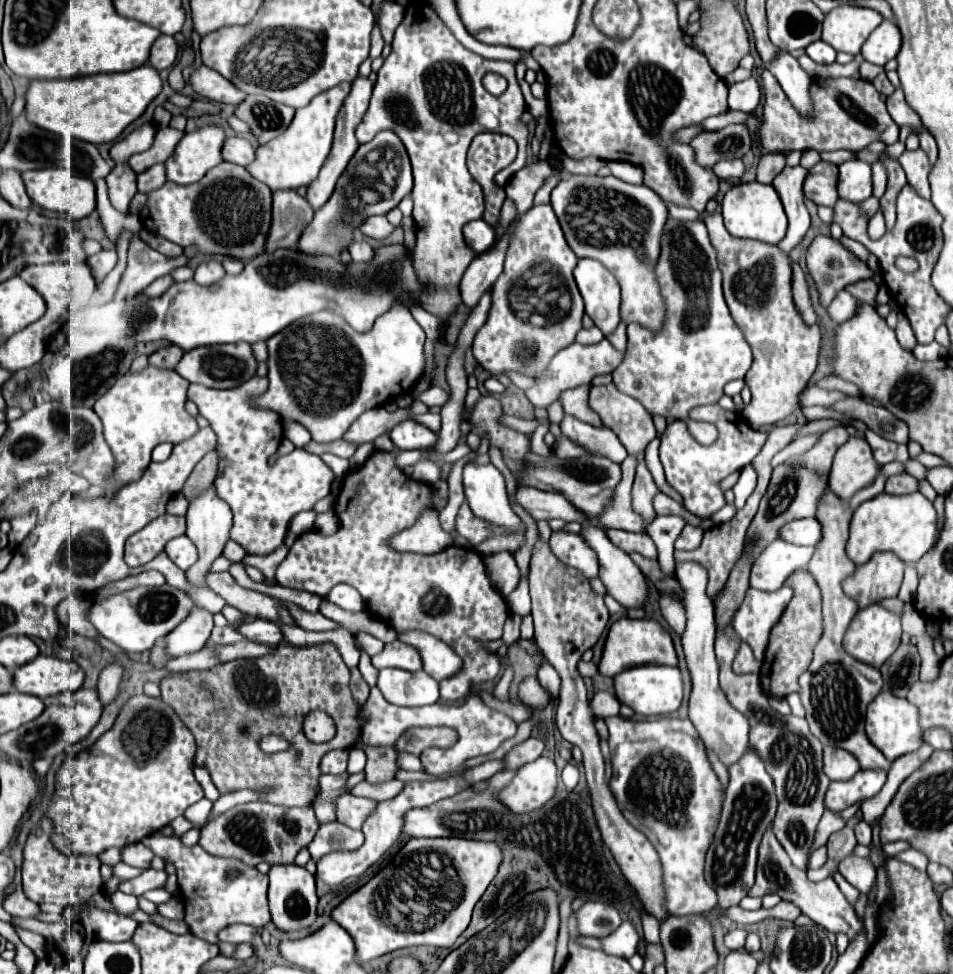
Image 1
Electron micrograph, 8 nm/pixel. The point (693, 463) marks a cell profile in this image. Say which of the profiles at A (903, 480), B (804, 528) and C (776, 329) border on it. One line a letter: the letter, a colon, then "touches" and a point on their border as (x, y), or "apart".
A: apart
B: apart
C: touches (749, 424)

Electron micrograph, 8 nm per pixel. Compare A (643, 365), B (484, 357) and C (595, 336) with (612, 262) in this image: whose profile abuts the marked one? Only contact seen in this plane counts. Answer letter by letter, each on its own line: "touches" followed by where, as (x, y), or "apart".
A: touches (657, 286)
B: touches (563, 232)
C: apart

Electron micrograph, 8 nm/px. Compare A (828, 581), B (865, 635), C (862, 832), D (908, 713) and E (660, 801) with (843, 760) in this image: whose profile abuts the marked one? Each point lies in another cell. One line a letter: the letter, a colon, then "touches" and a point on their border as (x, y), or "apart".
A: touches (848, 752)
B: apart
C: apart
D: apart
E: apart

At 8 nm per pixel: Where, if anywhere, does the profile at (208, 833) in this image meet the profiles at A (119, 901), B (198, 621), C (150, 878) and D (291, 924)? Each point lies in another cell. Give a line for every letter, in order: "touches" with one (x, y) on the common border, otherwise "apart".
A: apart
B: apart
C: apart
D: touches (281, 864)

